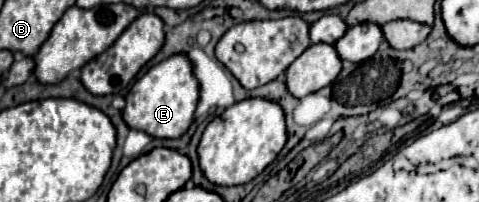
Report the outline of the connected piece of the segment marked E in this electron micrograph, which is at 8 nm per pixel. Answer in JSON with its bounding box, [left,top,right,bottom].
[123,55,199,139]

